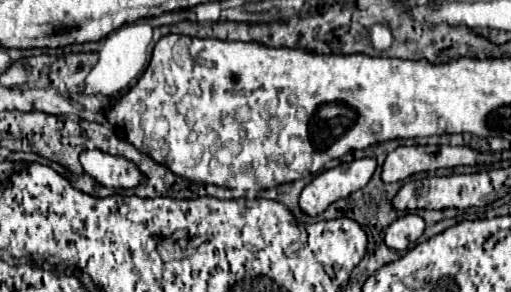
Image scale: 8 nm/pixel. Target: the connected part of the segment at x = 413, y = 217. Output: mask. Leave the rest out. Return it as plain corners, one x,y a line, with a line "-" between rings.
405,214
401,218
397,218
385,232
385,244
389,244
389,248
403,252
407,250
411,244
415,244
415,240
423,234
425,230
425,222
421,216
417,214

